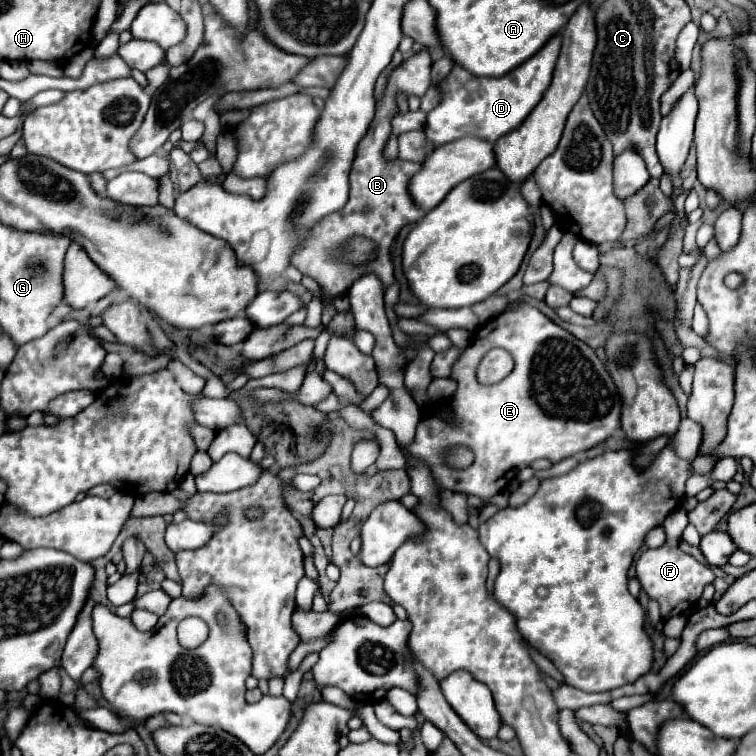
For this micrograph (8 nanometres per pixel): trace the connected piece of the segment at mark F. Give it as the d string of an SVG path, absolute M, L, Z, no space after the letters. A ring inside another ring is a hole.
M679 507L673 513L669 513L669 517L663 523L663 529L667 533L667 543L659 549L645 549L639 555L637 565L635 565L637 567L637 579L639 579L641 587L645 589L645 593L649 597L659 601L663 619L669 619L669 617L675 617L679 613L689 611L697 603L697 599L701 597L703 587L715 579L713 571L707 565L695 561L691 555L683 553L677 547L677 541L679 541L685 527L687 527L687 511L683 507Z

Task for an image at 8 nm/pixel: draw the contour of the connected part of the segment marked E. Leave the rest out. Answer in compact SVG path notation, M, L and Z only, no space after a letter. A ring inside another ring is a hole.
M521 303L515 311L501 313L499 317L491 319L483 329L479 329L475 333L475 341L463 351L459 361L455 363L451 379L455 379L459 385L451 399L457 423L447 425L439 417L423 417L421 425L417 427L415 443L401 451L405 455L415 455L421 461L429 463L433 475L445 489L475 495L483 501L483 507L489 503L493 495L503 491L515 479L515 475L531 461L547 459L555 465L565 457L573 457L603 443L621 427L621 397L597 353L587 343L583 343L563 327L555 325L539 309L527 303ZM493 347L507 349L513 355L515 369L501 383L485 387L475 379L475 369L481 357ZM459 445L469 447L473 451L475 461L471 463L471 467L453 469L447 465L449 451Z

